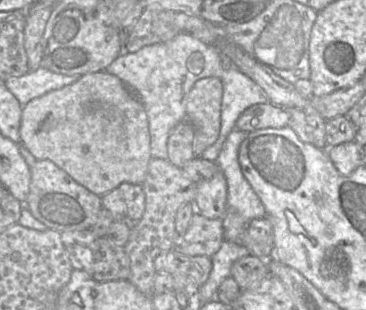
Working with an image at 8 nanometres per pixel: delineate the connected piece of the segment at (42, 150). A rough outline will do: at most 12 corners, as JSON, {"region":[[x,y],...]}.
{"region":[[106,71],[23,105],[20,143],[99,196],[141,185],[149,124]]}

